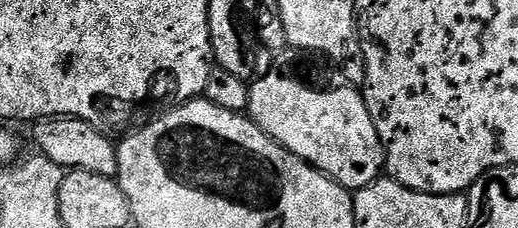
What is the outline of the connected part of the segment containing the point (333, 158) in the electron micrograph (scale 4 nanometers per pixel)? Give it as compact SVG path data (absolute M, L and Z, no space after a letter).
M262 73L250 85L247 114L262 132L270 134L283 148L287 148L322 174L328 174L350 191L359 191L376 178L382 177L385 148L381 145L379 132L371 120L371 112L367 112L367 104L357 102L357 94L309 94L309 90L301 90L301 86L285 82L285 78L269 78Z

